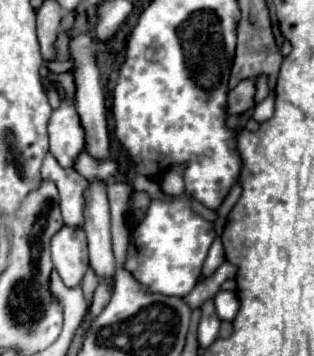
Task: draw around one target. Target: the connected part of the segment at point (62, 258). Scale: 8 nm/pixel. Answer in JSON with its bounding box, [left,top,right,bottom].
[51,225,89,285]

